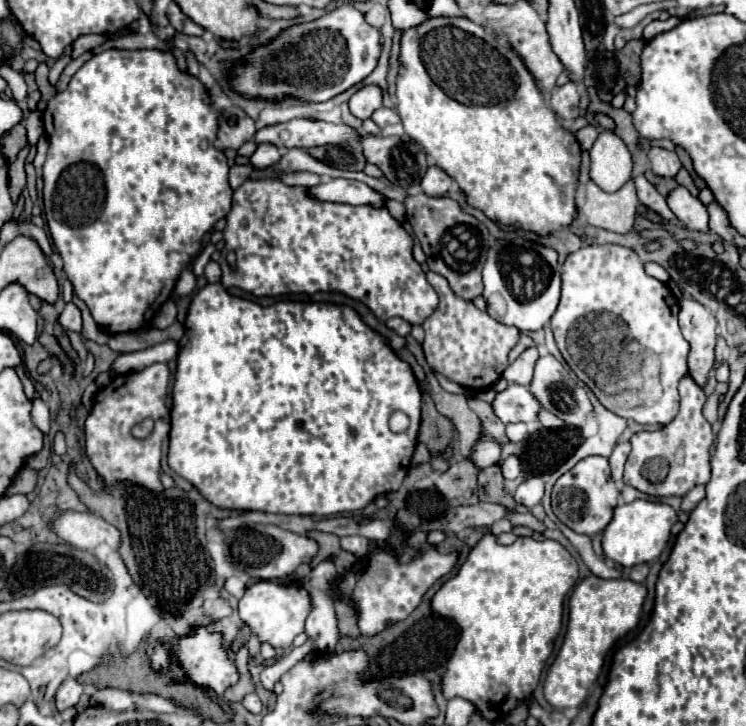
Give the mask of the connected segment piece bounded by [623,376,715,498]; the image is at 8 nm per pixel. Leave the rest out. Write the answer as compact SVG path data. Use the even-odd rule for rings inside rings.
M685 376L679 382L679 392L681 392L679 414L659 430L637 432L631 438L631 454L629 454L627 464L625 464L625 476L623 476L625 484L637 488L639 492L645 492L645 494L657 498L665 498L665 496L683 498L693 486L707 484L707 480L709 480L709 470L711 470L709 468L709 454L711 454L711 448L715 442L715 434L711 430L711 424L705 420L705 416L701 412L707 396L705 396L703 388L691 376ZM653 456L665 456L669 460L669 466L671 466L667 480L661 484L651 484L651 482L643 480L643 476L641 476L643 462L647 458L653 458Z

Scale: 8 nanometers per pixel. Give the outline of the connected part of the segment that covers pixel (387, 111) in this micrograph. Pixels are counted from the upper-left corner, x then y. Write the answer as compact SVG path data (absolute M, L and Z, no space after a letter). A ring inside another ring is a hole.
M379 108L379 110L375 110L373 112L373 116L371 116L371 120L379 126L379 128L385 128L385 126L391 126L391 124L399 124L401 122L401 118L399 118L399 114L395 112L395 110L391 110L391 108Z

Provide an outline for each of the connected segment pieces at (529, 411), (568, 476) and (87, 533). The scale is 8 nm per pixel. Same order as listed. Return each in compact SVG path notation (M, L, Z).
M509 384L503 392L497 392L495 400L491 402L491 408L495 416L507 424L537 420L537 412L541 406L525 386Z
M587 456L579 460L569 472L565 472L553 486L551 492L551 508L555 516L579 534L599 534L609 524L613 516L613 508L617 506L619 490L611 478L609 462L603 456Z
M63 512L53 522L53 530L81 550L93 550L99 544L109 544L115 550L121 546L119 530L91 512Z

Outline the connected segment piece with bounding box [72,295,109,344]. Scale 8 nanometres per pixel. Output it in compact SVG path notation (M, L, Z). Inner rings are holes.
M75 295L72 302L80 309L82 314L83 332L81 332L81 336L87 338L87 340L93 340L93 342L97 342L97 344L107 344L109 334L107 334L107 332L101 332L101 328L99 328L99 326L95 324L95 320L91 318L91 313L86 304Z

